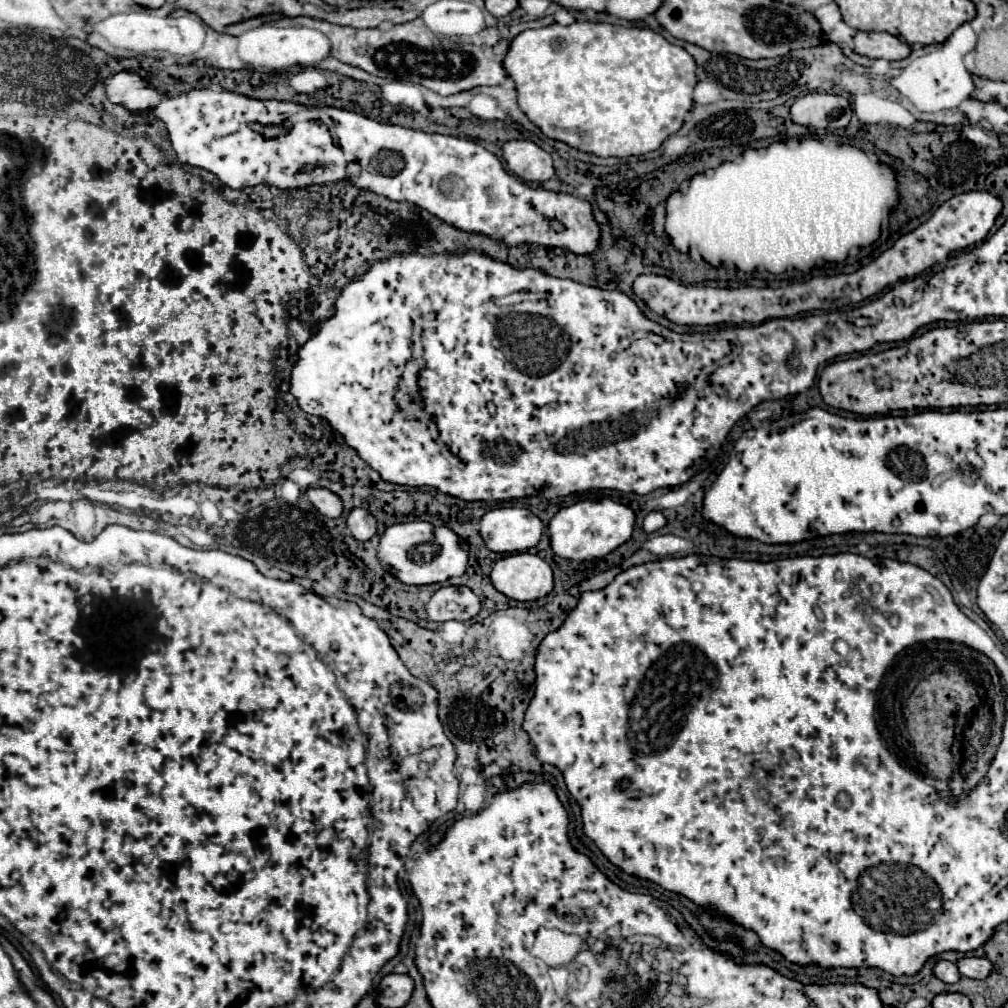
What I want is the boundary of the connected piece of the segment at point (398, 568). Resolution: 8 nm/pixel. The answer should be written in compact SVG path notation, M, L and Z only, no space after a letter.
M425 521L397 523L385 529L377 545L377 557L381 567L395 575L405 585L429 585L443 583L451 577L459 577L467 567L467 545L447 527L435 527Z

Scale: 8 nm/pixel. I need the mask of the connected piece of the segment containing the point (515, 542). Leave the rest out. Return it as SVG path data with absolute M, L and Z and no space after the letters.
M493 509L483 515L479 533L493 553L521 553L539 543L543 523L529 509Z

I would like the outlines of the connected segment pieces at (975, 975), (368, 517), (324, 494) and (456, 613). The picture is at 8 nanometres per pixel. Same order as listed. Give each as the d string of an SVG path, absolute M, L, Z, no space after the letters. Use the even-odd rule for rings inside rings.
M961 957L957 961L959 973L969 979L985 979L991 973L991 963L985 957Z
M353 509L347 517L347 527L357 541L369 541L377 533L375 517L367 509Z
M323 487L309 489L309 491L307 491L307 497L309 497L311 505L313 505L321 515L325 515L325 517L339 517L341 511L343 511L341 499L339 499L335 493L331 493L331 491L323 489Z
M449 585L435 591L425 609L431 621L467 621L479 613L481 601L471 589Z

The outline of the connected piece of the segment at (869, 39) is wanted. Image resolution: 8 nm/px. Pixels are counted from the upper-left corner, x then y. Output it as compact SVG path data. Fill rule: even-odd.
M857 31L853 37L853 51L869 59L899 61L911 53L911 47L889 33Z

